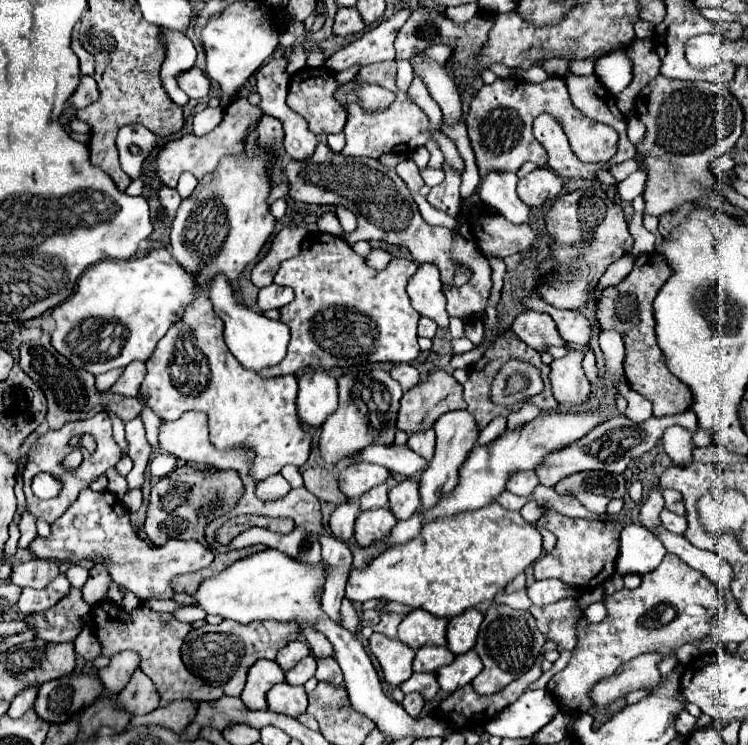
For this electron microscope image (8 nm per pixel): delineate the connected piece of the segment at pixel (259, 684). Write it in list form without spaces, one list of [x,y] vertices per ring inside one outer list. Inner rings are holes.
[[[267,659],[255,661],[255,665],[247,673],[247,683],[241,693],[241,701],[245,701],[245,705],[253,711],[267,709],[265,695],[273,685],[281,681],[285,681],[285,675],[275,661],[267,661]]]

